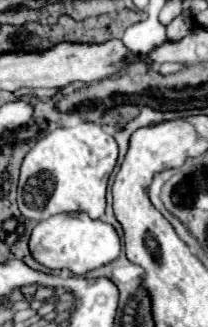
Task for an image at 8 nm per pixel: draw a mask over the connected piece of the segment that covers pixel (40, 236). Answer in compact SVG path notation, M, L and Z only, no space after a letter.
M85 212L55 214L33 228L29 252L39 264L51 270L71 270L73 274L81 276L113 262L121 252L121 242L111 224L103 220L91 220Z

